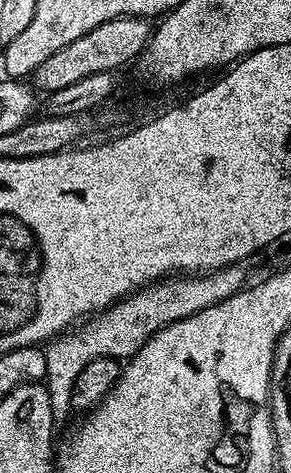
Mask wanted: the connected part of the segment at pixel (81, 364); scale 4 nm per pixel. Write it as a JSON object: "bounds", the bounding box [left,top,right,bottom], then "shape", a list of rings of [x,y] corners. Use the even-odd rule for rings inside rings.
{"bounds":[45,265,248,385],"shape":[[[236,265],[224,267],[221,271],[195,273],[190,277],[161,279],[158,283],[150,283],[148,287],[134,291],[132,295],[119,300],[107,310],[90,316],[74,329],[64,331],[62,335],[50,340],[45,347],[50,382],[69,385],[77,381],[81,369],[85,369],[89,361],[97,361],[97,357],[120,361],[130,359],[139,352],[141,345],[145,345],[145,341],[149,341],[149,337],[153,337],[153,333],[157,333],[162,327],[168,327],[173,321],[181,321],[185,317],[193,317],[193,313],[209,309],[209,305],[217,305],[243,290],[248,282],[245,268],[246,266]]]}

